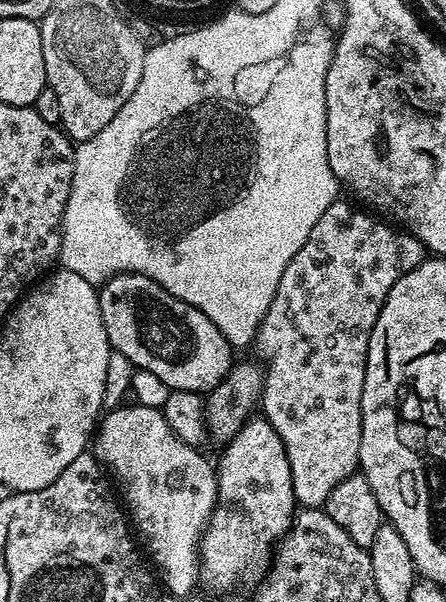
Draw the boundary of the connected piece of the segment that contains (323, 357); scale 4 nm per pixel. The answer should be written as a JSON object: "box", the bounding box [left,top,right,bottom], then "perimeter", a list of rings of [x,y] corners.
{"box":[252,199,424,509],"perimeter":[[[339,199],[331,203],[328,211],[324,211],[324,215],[320,215],[320,219],[316,219],[316,227],[312,227],[312,235],[308,235],[304,247],[300,247],[300,251],[296,251],[292,263],[288,263],[288,267],[284,267],[280,287],[276,287],[276,295],[272,299],[272,303],[268,307],[268,311],[258,328],[258,333],[254,336],[252,342],[253,348],[258,348],[258,353],[263,357],[261,360],[264,362],[261,412],[266,420],[272,423],[276,435],[280,435],[280,439],[286,448],[288,463],[292,471],[294,500],[299,506],[308,509],[325,506],[328,495],[332,495],[335,487],[344,479],[348,479],[359,468],[364,371],[366,370],[366,356],[368,355],[368,343],[372,335],[372,327],[376,327],[376,319],[384,307],[388,291],[392,291],[392,287],[396,283],[396,279],[400,279],[408,271],[412,271],[412,267],[416,267],[424,260],[424,246],[420,239],[416,239],[412,234],[403,231],[401,228],[379,219],[373,212],[365,212],[361,213],[360,210],[353,209],[345,199]]]}

